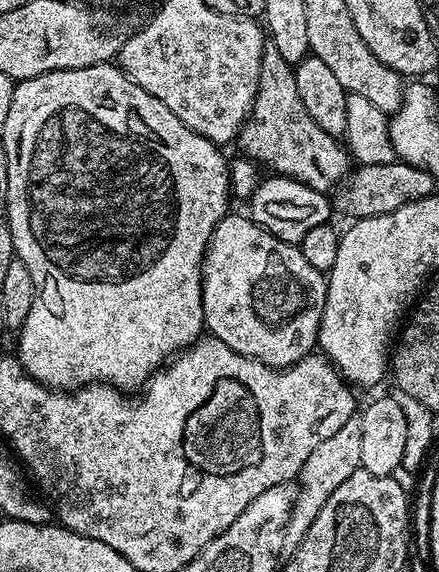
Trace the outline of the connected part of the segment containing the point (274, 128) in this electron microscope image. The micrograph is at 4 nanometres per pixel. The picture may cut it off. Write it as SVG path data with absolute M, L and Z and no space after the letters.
M270 46L263 49L259 89L247 121L239 130L238 144L246 159L292 180L300 180L324 194L338 188L353 168L348 149L309 118L309 110L305 110L305 102L301 102L301 94L297 91L294 67L286 64L281 54Z

